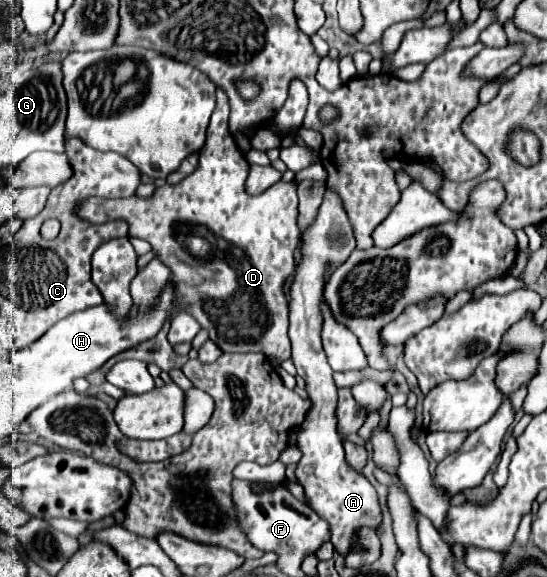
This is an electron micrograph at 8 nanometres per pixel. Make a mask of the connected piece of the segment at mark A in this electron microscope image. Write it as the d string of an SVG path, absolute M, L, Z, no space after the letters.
M326 190L324 202L318 210L318 216L314 224L304 234L304 246L302 246L302 262L298 266L294 284L292 284L292 300L290 300L290 342L292 342L292 360L298 370L298 376L306 382L306 394L310 400L310 420L306 424L300 424L298 430L298 448L302 452L300 462L296 464L296 480L304 488L308 506L322 516L330 524L330 540L334 544L334 550L342 556L348 556L358 544L358 528L372 528L378 530L382 524L382 510L378 504L378 494L374 486L368 482L368 478L362 472L356 472L344 458L344 446L342 436L338 436L336 424L334 424L334 408L336 408L336 384L332 378L332 368L326 360L322 342L320 342L320 328L322 328L322 316L318 310L324 282L322 274L326 264L332 264L334 268L342 264L350 252L356 248L356 240L350 228L350 222L344 214L340 198Z

